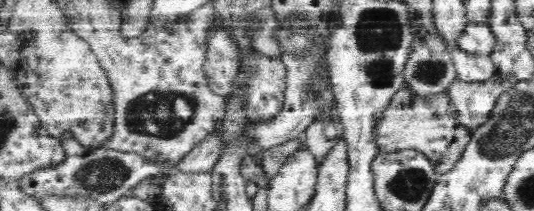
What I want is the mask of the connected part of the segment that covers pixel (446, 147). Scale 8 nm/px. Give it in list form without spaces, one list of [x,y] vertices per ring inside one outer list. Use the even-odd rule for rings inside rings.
[[[403,87],[393,97],[386,119],[376,130],[377,144],[383,152],[415,149],[424,152],[434,164],[435,172],[439,175],[449,172],[461,158],[467,143],[471,139],[471,130],[459,123],[450,109],[450,98],[437,95],[428,99],[413,97],[413,93]]]

